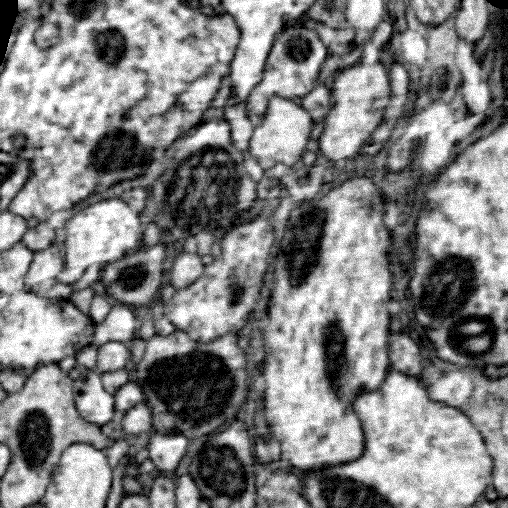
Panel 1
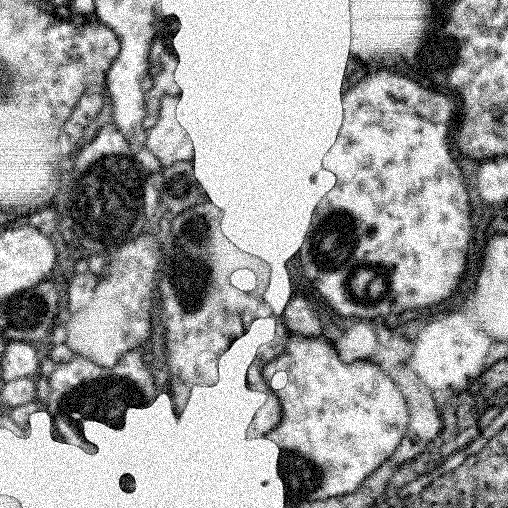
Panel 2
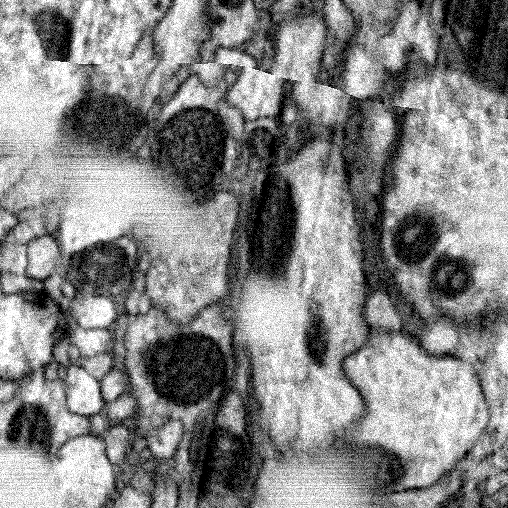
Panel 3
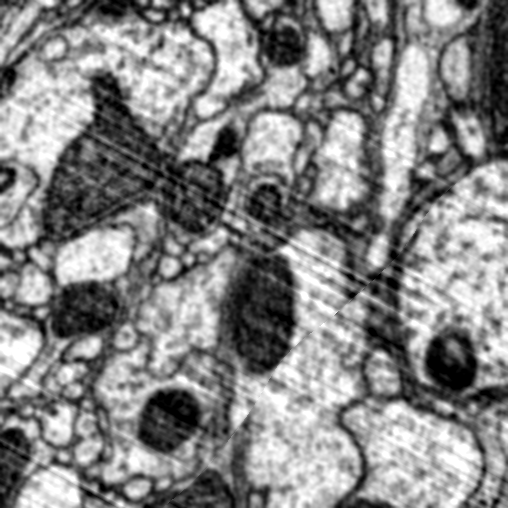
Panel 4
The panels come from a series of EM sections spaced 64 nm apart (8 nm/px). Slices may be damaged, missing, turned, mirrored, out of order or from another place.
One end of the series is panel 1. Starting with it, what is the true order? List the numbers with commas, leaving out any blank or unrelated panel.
1, 2, 3, 4

